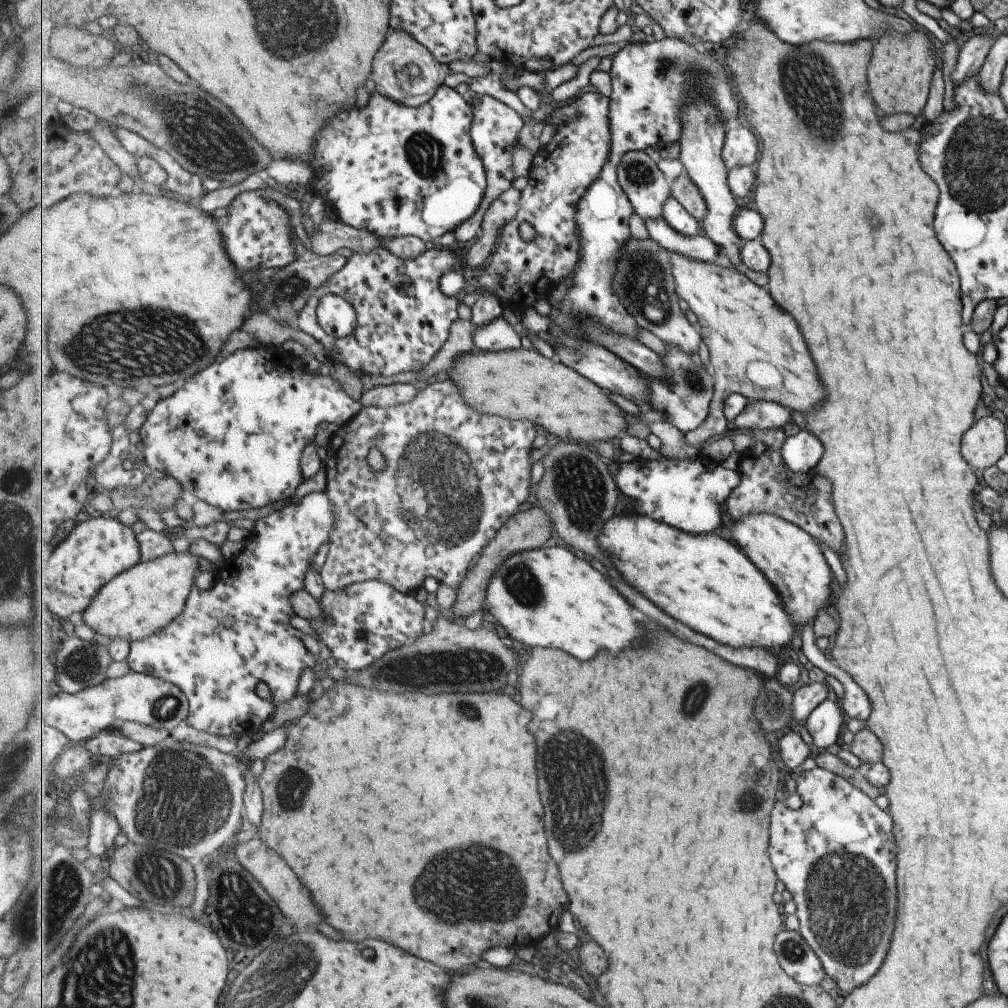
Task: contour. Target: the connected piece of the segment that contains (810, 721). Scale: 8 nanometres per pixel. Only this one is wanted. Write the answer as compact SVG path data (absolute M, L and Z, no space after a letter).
M826 698L810 712L805 721L813 744L818 748L830 748L840 738L840 728L846 718L840 704Z

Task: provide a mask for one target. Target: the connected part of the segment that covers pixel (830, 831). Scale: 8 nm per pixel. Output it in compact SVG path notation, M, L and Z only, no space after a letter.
M816 766L809 771L803 771L795 778L803 803L798 810L789 808L785 802L780 802L776 806L776 812L772 818L772 860L776 860L776 872L779 873L780 880L788 886L788 890L796 898L800 934L805 938L814 954L819 956L825 974L836 981L840 990L850 992L850 990L866 984L878 972L878 968L884 962L884 956L888 954L888 946L892 940L894 920L896 920L896 844L894 844L894 834L892 834L894 822L892 822L892 816L880 809L867 794L830 770Z

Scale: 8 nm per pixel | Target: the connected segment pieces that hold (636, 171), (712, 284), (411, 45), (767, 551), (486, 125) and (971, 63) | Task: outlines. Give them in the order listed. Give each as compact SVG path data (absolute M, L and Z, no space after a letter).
M630 151L619 166L620 182L645 221L664 217L664 207L673 195L674 186L658 163L648 152Z
M670 252L680 298L686 300L699 316L700 331L709 346L711 365L717 378L711 415L702 427L686 433L690 444L699 448L714 436L730 434L725 406L732 394L743 394L754 402L780 403L798 412L812 412L822 406L826 388L818 378L800 324L790 312L778 306L774 296L770 298L766 286L756 284L726 263L707 263Z
M392 30L387 43L375 60L373 79L376 88L386 97L411 107L421 107L438 94L439 88L448 78L448 71L427 46L419 43L406 31Z
M768 513L750 515L740 523L729 524L729 526L732 529L734 540L763 569L772 584L775 584L775 587L779 589L779 593L783 596L787 609L791 612L798 627L812 623L816 618L816 614L818 614L818 610L826 609L830 606L834 574L832 574L830 566L826 564L826 558L824 558L824 554L820 550L821 547L813 536L806 534L804 529L800 530L800 526L797 524Z
M480 95L481 104L475 108L475 126L473 127L472 136L475 140L476 148L483 156L484 162L487 165L489 187L487 190L486 199L480 210L464 224L461 224L455 234L456 238L462 242L470 242L474 240L478 234L481 234L484 221L487 218L490 206L494 204L508 190L514 186L516 174L514 174L514 152L520 147L520 133L526 126L528 119L524 118L514 108L508 106L504 102L497 100L489 95Z
M978 34L966 36L966 44L960 47L958 63L952 72L953 86L956 88L962 79L976 75L986 62L986 57L995 43L992 35Z

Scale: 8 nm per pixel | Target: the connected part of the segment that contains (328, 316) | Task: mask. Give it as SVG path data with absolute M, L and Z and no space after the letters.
M340 295L322 299L318 314L319 321L332 336L348 336L359 325L359 313L355 305Z

